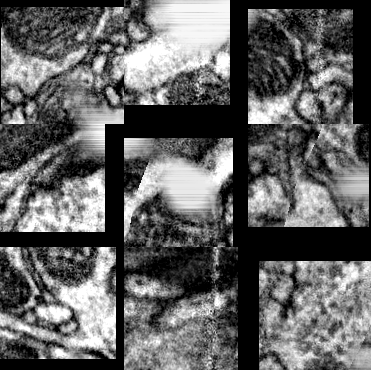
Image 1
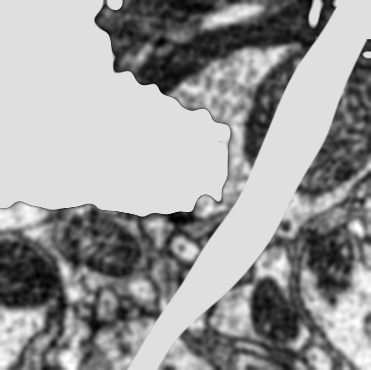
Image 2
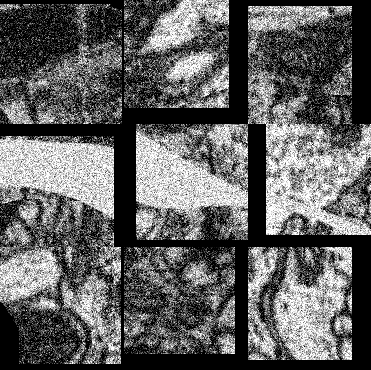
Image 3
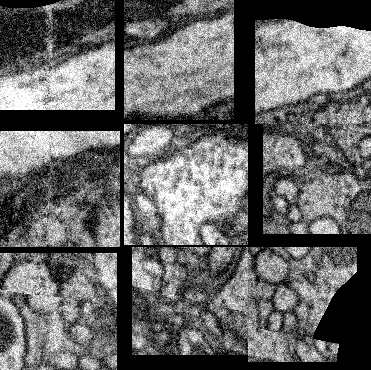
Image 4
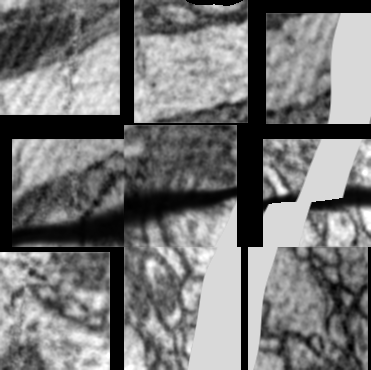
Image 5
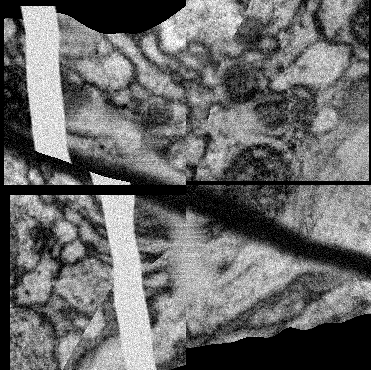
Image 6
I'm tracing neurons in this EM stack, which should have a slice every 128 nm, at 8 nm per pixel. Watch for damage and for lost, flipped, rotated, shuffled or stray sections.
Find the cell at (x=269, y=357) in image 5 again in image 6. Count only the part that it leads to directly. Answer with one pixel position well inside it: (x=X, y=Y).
(x=117, y=72)

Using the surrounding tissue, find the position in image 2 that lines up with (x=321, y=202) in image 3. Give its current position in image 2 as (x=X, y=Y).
(x=301, y=209)

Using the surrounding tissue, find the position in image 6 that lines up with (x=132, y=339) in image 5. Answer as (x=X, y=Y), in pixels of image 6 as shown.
(x=174, y=57)

